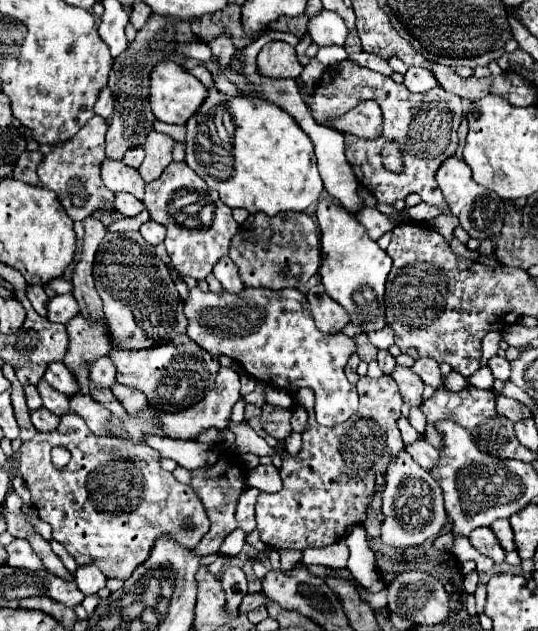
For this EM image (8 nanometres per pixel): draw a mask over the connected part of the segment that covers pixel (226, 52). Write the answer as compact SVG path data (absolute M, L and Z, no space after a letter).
M220 33L220 35L216 35L214 39L210 39L208 45L210 45L210 49L214 51L214 55L220 59L220 63L216 63L216 67L226 69L224 65L228 63L230 55L234 53L234 43L232 43L230 35L228 35L228 33Z

